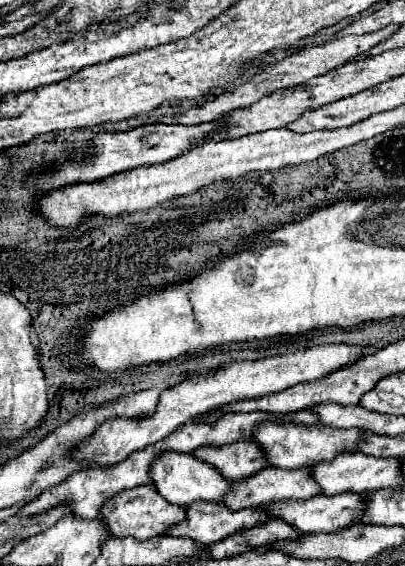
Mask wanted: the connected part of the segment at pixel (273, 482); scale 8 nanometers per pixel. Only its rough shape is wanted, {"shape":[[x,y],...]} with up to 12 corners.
{"shape":[[307,469],[263,471],[235,481],[231,511],[319,495]]}

